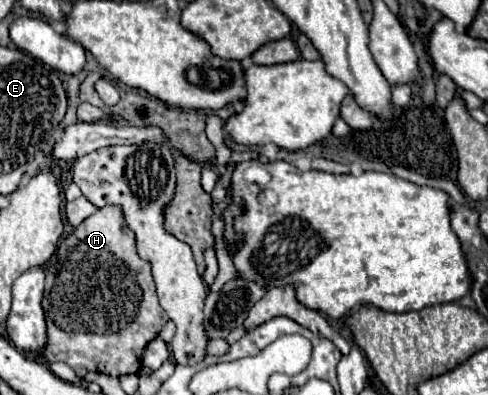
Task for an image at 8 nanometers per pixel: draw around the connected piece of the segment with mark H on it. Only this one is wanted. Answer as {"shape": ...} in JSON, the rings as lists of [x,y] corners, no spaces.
{"shape":[[[103,207],[87,217],[71,235],[67,235],[51,265],[47,267],[43,311],[47,321],[47,345],[41,349],[41,359],[51,365],[55,361],[67,363],[81,379],[89,371],[99,371],[111,377],[137,373],[141,369],[141,355],[145,345],[157,337],[161,327],[169,321],[155,295],[151,267],[137,255],[135,235],[123,223],[121,207]]]}

